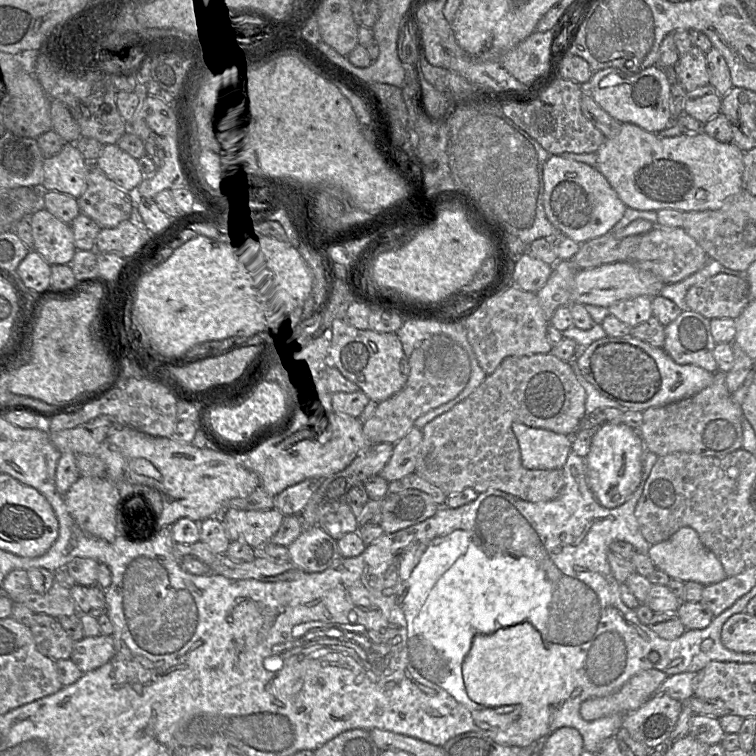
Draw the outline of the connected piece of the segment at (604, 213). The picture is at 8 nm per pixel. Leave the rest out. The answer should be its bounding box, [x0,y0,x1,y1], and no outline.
[543,155,626,244]

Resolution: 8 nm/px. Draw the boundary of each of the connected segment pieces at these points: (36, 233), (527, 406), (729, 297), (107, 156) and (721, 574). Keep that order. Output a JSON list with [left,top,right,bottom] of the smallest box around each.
[[29,208,76,265],[415,352,586,502],[685,274,749,319],[97,143,143,191],[648,527,727,586]]

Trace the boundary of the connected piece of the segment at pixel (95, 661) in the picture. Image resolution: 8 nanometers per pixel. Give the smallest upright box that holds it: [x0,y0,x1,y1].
[70,635,115,673]

